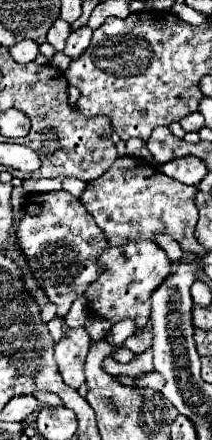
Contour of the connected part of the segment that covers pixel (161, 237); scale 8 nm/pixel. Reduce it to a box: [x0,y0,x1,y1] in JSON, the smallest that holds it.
[155,234,185,262]

